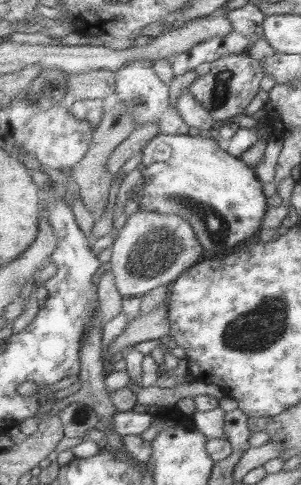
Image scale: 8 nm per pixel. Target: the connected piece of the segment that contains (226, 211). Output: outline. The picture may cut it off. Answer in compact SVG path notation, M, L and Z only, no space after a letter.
M155 135L141 149L142 159L138 165L141 172L140 190L132 194L139 203L138 211L155 209L162 215L176 215L190 223L192 231L200 243L205 256L226 254L240 244L256 237L260 222L266 211L266 198L262 194L260 181L256 178L254 167L218 148L216 140L209 137L186 135Z

